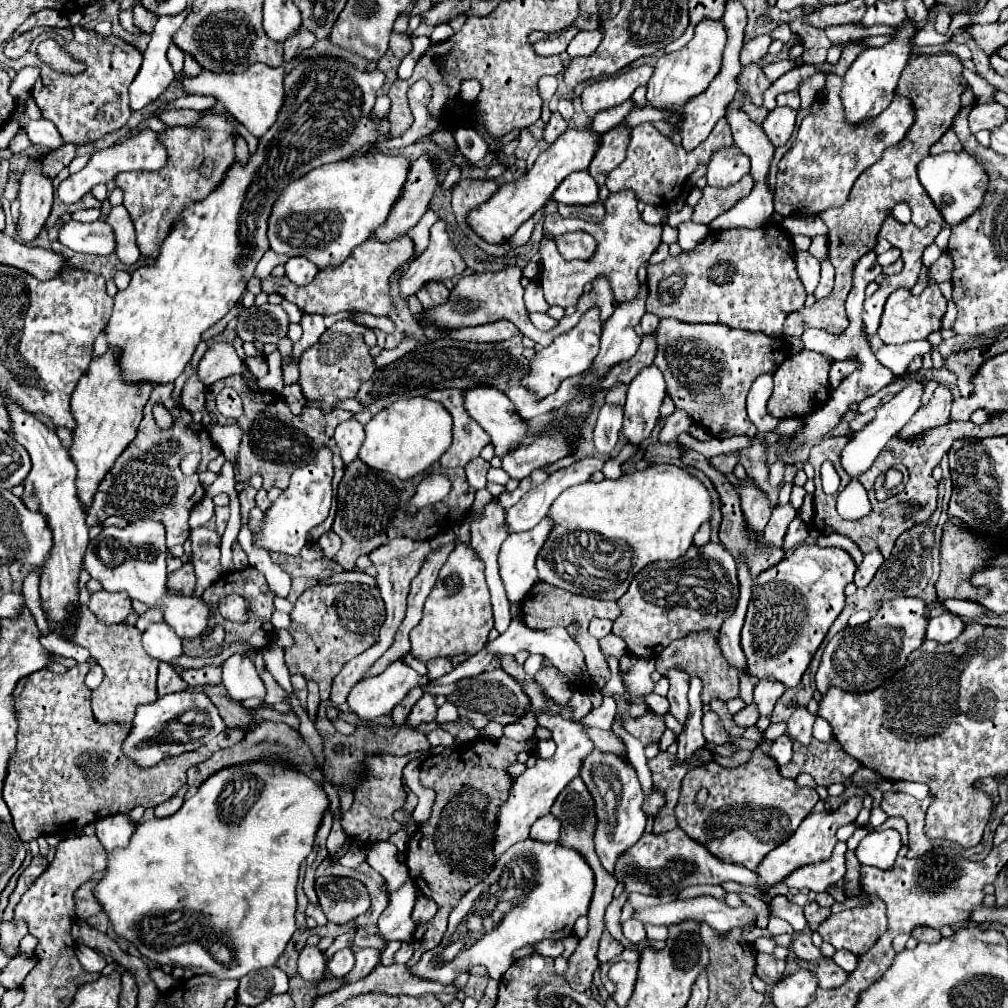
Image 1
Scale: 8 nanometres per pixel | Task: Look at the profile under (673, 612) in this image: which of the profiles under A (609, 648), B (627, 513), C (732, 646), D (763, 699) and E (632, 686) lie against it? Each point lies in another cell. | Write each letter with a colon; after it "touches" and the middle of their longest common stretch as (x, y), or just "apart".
A: touches (622, 639)
B: touches (649, 563)
C: touches (736, 602)
D: apart
E: touches (648, 657)

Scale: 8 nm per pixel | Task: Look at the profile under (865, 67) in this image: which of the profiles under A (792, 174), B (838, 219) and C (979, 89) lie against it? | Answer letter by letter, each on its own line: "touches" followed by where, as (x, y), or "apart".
A: touches (860, 122)
B: touches (898, 80)
C: apart

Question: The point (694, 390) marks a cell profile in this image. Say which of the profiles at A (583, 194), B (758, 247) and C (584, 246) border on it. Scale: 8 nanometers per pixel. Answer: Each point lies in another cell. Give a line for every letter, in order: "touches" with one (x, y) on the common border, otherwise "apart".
A: apart
B: touches (725, 324)
C: apart

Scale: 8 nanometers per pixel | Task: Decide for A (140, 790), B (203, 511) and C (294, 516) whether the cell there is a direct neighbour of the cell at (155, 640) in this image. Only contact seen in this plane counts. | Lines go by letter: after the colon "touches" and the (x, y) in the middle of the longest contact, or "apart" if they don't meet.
A: apart
B: apart
C: apart

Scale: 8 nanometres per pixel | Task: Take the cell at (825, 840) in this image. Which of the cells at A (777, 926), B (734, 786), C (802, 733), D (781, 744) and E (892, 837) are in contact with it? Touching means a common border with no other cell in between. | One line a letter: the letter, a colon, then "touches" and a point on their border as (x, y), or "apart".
A: apart
B: touches (783, 841)
C: apart
D: apart
E: apart

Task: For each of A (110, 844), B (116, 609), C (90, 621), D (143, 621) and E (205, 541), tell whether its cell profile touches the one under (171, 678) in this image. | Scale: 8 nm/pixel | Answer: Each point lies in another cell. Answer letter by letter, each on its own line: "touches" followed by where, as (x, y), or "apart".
A: apart
B: apart
C: touches (156, 680)
D: apart
E: apart

